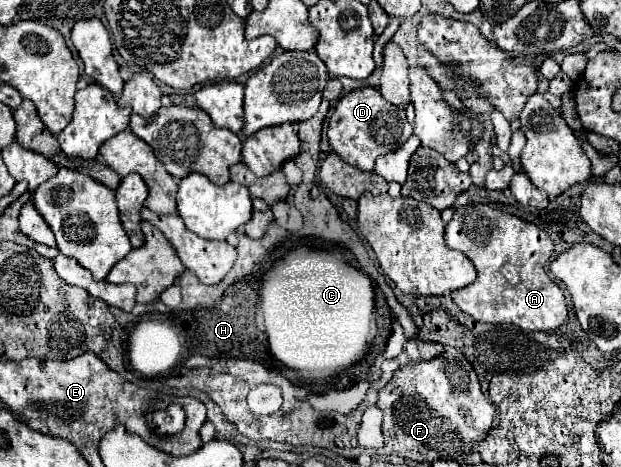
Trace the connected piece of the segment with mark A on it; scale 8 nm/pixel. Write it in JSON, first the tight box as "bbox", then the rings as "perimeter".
{"bbox":[444,204,568,332],"perimeter":[[[468,204],[454,210],[452,220],[446,224],[444,240],[448,248],[464,252],[478,272],[478,278],[468,288],[450,294],[458,308],[474,320],[514,324],[525,332],[547,332],[568,320],[564,292],[548,272],[554,244],[538,226],[488,204]]]}

